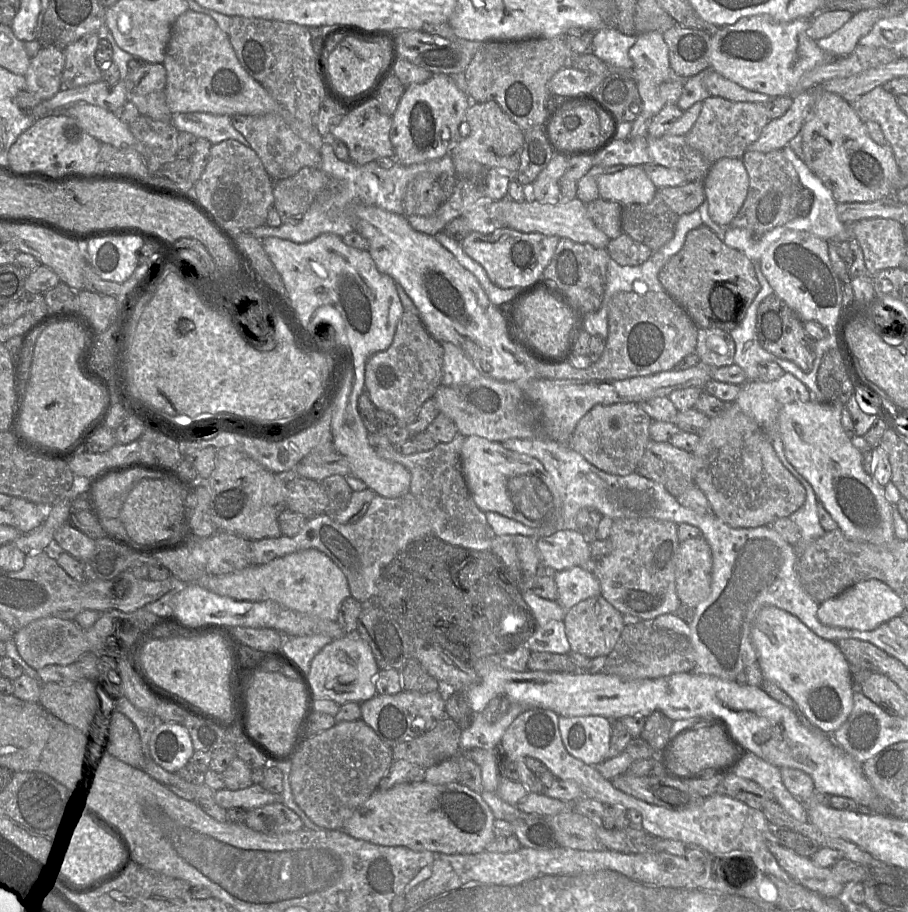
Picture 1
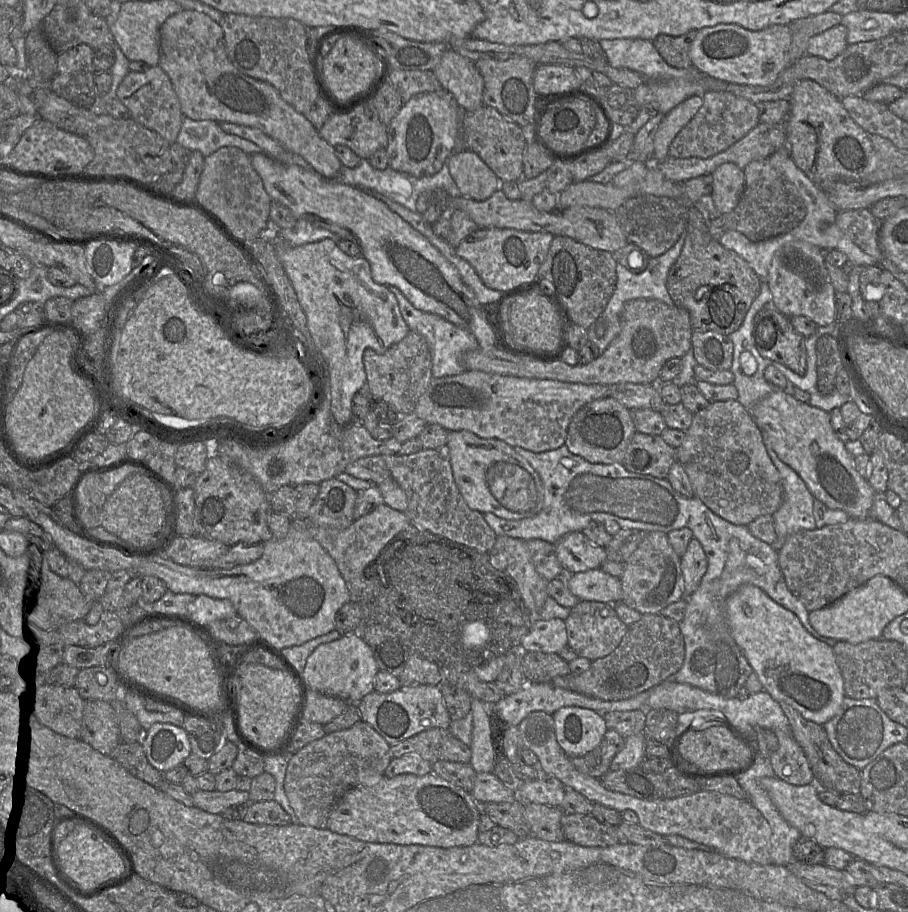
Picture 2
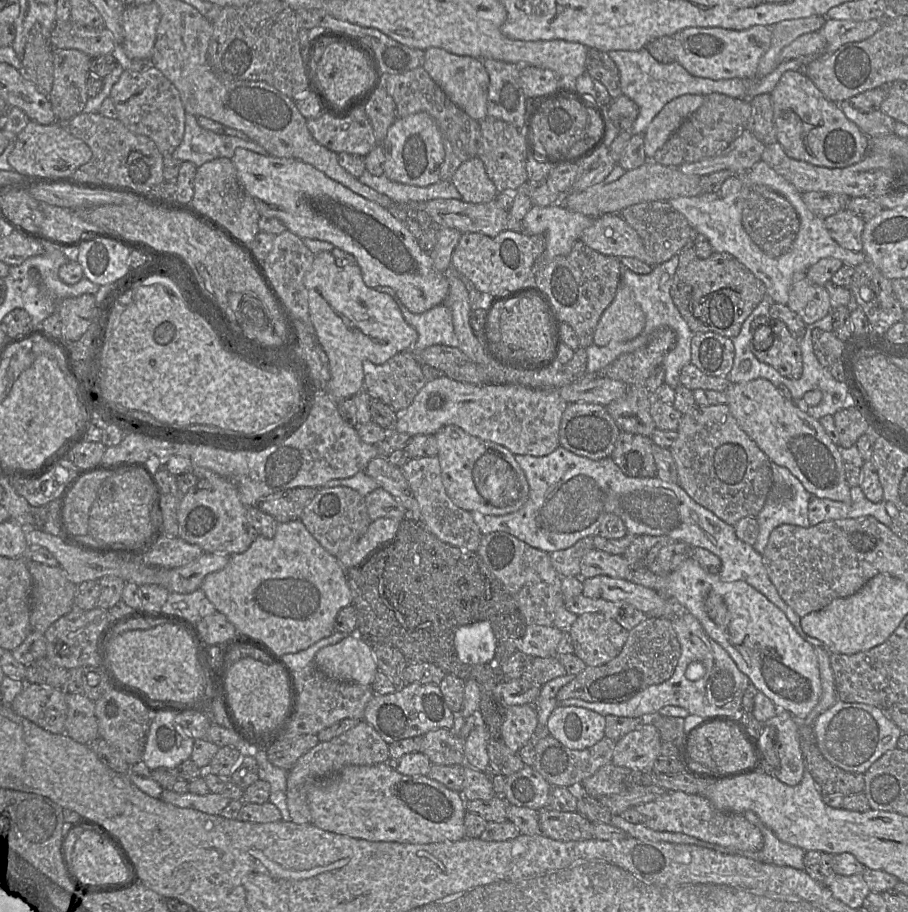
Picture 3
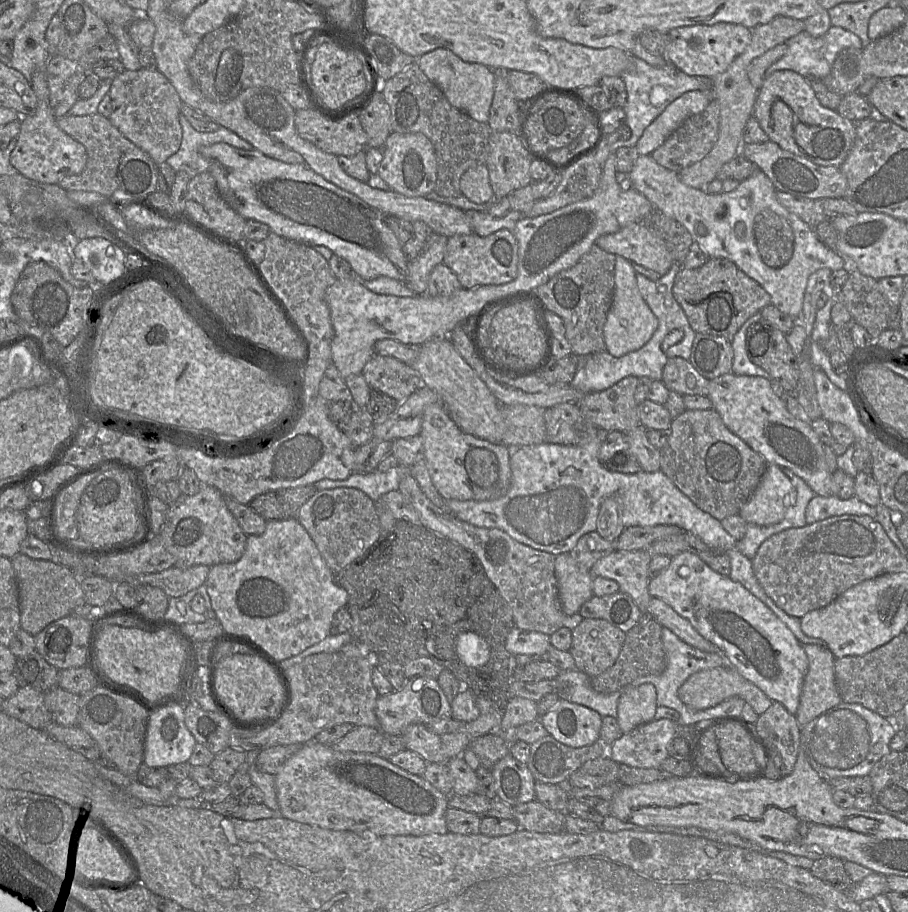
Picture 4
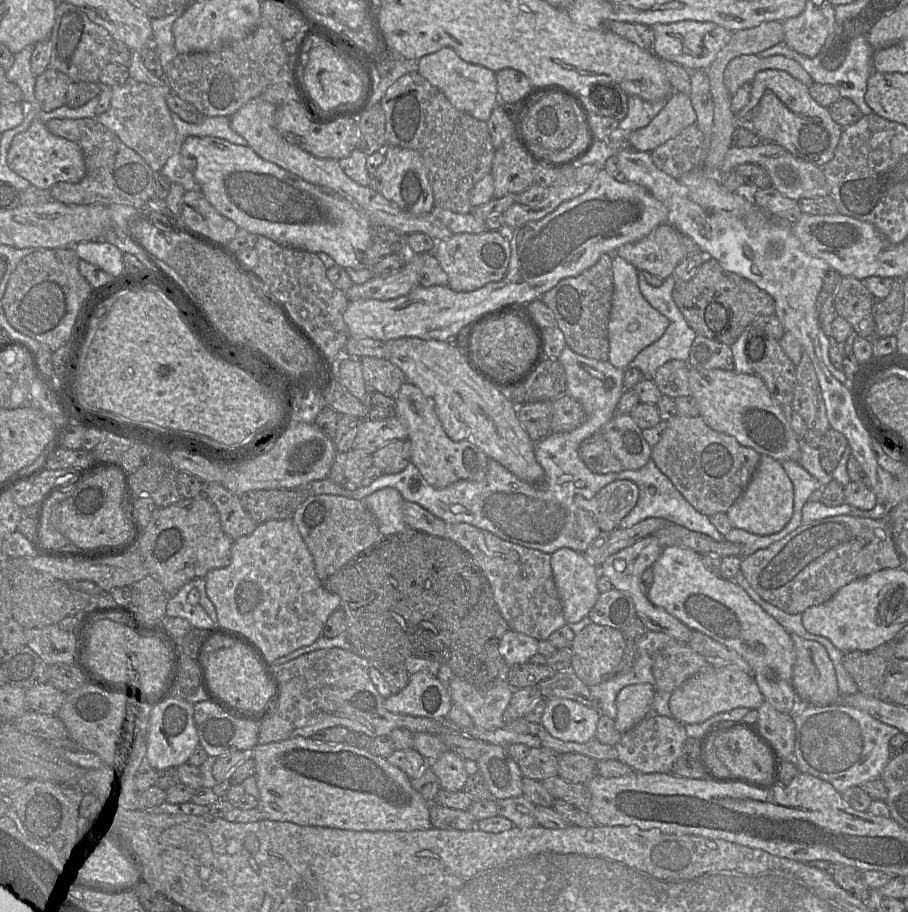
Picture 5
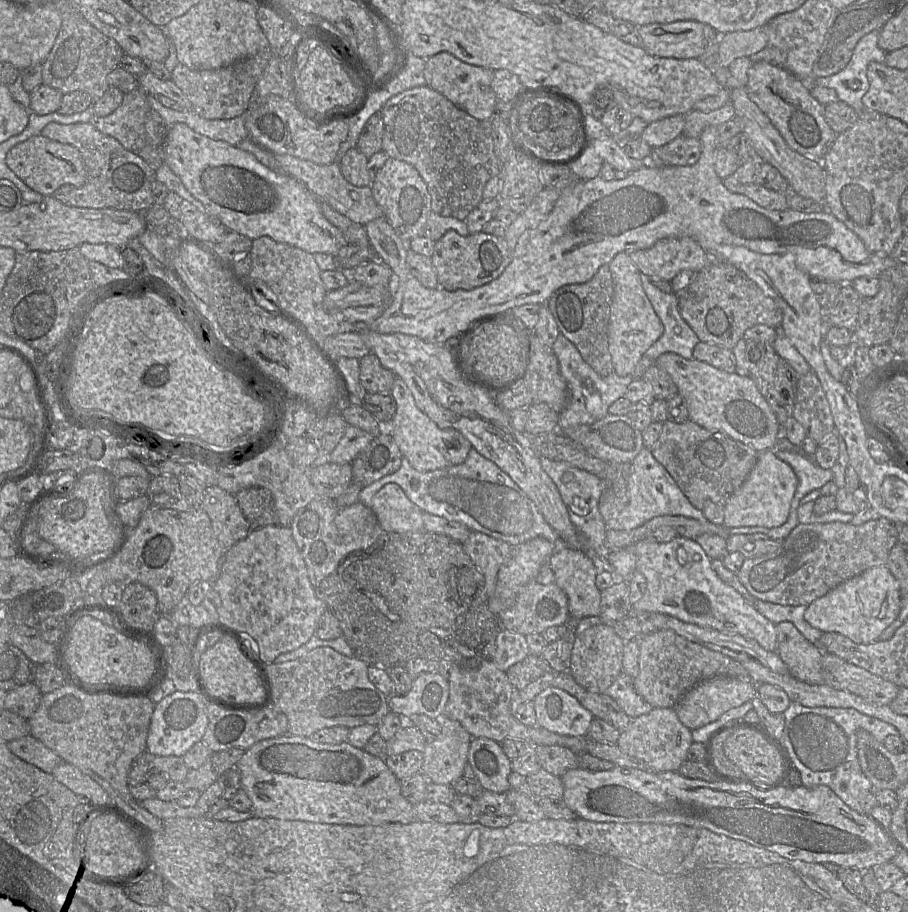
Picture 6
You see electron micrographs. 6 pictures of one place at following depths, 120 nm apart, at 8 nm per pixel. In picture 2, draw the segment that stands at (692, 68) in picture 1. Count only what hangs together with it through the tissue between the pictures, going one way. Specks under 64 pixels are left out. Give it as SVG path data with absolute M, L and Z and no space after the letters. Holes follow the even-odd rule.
M696 30L676 37L662 34L657 36L652 43L667 64L678 69L688 69L693 67L689 50L696 34Z

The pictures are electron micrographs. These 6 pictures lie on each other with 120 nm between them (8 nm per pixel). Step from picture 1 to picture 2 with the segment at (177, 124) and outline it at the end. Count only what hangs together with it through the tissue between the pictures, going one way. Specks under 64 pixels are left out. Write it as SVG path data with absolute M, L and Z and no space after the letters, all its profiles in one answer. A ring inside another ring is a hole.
M183 117L176 142L190 151L200 151L204 157L228 146L239 148L249 155L264 153L255 143L237 135L227 134L215 121L195 121L188 117Z

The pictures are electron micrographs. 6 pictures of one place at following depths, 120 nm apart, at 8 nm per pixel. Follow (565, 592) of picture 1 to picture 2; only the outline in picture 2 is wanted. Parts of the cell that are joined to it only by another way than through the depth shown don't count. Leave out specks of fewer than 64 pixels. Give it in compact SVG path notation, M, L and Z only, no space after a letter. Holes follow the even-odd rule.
M601 568L575 574L565 574L566 584L580 601L616 604L622 602L622 587L618 577Z

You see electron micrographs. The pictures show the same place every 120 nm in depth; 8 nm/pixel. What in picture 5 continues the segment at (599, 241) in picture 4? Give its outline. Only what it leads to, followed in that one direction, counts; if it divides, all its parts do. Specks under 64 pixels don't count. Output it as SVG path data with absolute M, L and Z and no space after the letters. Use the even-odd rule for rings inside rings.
M663 223L643 239L620 246L615 253L637 270L666 279L680 262L697 252L699 247L692 239Z

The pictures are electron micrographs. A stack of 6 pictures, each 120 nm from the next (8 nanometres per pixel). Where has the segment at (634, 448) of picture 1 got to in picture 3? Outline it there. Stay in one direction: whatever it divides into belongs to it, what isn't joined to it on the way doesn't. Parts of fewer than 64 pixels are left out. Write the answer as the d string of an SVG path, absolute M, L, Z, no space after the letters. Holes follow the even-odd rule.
M587 402L568 403L561 418L559 443L576 455L601 460L611 456L620 433L621 430L604 405Z

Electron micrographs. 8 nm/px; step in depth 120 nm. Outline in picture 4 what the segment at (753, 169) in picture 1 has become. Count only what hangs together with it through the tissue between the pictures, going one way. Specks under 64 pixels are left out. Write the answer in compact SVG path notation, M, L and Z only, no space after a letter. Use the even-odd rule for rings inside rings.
M770 210L754 218L755 242L765 264L780 268L793 254L794 235L787 220Z

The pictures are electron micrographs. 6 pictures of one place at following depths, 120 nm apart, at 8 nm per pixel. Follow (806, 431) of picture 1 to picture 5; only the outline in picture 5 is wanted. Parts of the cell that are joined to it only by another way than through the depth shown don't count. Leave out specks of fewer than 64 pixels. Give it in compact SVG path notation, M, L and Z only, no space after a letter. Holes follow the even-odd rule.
M689 368L691 396L699 406L699 416L712 429L733 436L741 445L775 460L797 461L800 456L800 439L786 420L764 381L756 374L735 370Z

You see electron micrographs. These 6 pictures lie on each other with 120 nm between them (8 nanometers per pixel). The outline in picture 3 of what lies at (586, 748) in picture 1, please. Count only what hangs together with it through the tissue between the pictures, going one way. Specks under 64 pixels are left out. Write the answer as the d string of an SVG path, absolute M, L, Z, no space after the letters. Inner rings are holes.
M557 705L548 718L546 733L570 749L586 749L605 737L605 717L584 707Z

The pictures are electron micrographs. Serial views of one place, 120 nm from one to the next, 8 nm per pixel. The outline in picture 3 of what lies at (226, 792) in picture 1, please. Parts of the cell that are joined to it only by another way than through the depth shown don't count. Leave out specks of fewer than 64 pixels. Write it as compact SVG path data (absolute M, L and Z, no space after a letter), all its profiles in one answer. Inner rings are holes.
M163 790L160 799L179 808L195 809L210 815L220 815L231 801L221 793L197 795L190 792L176 793L172 790Z

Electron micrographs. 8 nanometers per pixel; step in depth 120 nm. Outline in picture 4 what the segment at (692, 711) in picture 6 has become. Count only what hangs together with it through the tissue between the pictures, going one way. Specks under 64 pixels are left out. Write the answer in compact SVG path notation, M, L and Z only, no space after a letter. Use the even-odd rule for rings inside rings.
M731 664L705 669L692 674L679 688L678 696L688 707L703 710L713 707L733 696L738 696L749 703L760 715L764 713L773 701L755 684L744 678Z

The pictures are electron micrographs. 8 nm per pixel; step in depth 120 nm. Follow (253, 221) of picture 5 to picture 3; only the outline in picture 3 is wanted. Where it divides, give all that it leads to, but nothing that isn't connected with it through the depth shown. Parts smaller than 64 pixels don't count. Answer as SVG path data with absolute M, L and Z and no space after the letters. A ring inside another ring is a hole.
M237 148L232 161L241 185L254 200L261 216L280 219L289 231L300 238L327 241L334 247L352 254L361 269L366 286L370 288L391 287L404 306L416 314L443 304L446 300L449 292L447 273L434 268L429 252L420 248L418 239L387 208L362 197L341 183L329 178L311 164L298 159L260 155L244 148Z

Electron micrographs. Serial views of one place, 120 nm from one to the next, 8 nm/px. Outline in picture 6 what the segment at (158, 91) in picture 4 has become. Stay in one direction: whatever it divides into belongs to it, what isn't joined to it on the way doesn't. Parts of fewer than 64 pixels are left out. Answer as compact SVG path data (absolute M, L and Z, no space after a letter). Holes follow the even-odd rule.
M141 88L124 94L121 105L110 115L94 116L90 123L100 132L118 140L122 146L143 158L152 169L157 170L164 163L164 142L168 126L150 106L148 94Z

